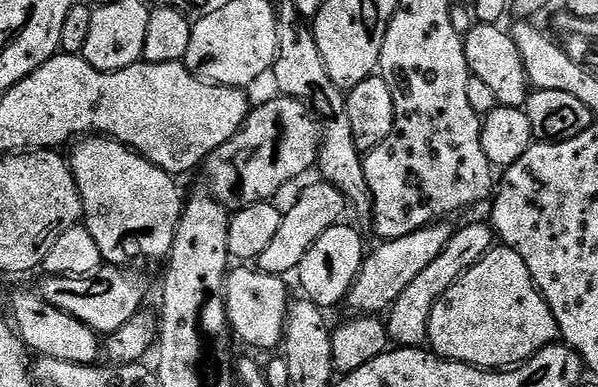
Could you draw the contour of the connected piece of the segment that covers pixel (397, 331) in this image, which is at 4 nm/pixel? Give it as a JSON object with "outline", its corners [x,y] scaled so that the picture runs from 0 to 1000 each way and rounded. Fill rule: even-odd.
{"outline":[[[813,568],[794,571],[789,581],[774,581],[769,592],[763,589],[754,605],[749,633],[731,661],[731,669],[726,669],[711,700],[697,711],[671,752],[666,773],[654,786],[644,819],[649,873],[667,897],[712,894],[717,824],[724,814],[724,793],[741,770],[744,752],[751,752],[751,742],[763,736],[824,641],[829,623],[828,597]]]}

